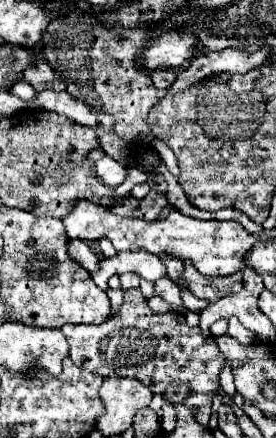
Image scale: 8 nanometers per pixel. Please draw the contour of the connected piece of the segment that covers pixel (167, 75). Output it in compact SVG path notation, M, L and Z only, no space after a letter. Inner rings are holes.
M157 69L157 71L149 73L149 75L151 75L153 85L157 89L169 89L177 79L177 71L173 71L173 69Z

